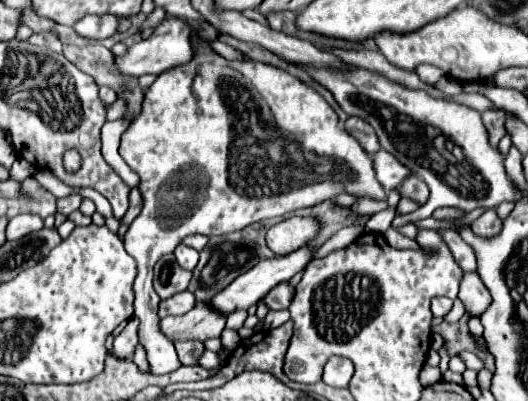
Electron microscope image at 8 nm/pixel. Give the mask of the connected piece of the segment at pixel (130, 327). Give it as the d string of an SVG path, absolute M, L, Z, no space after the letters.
M132 316L122 332L114 338L114 354L116 354L116 356L120 356L120 358L128 358L128 356L132 356L134 346L136 346L136 342L139 341L139 323L139 319Z

